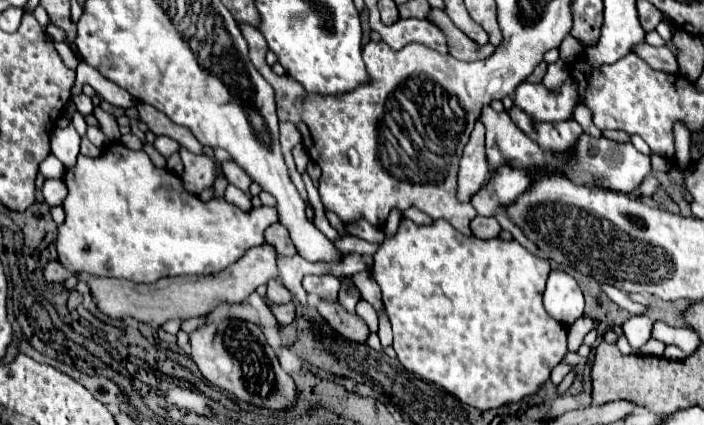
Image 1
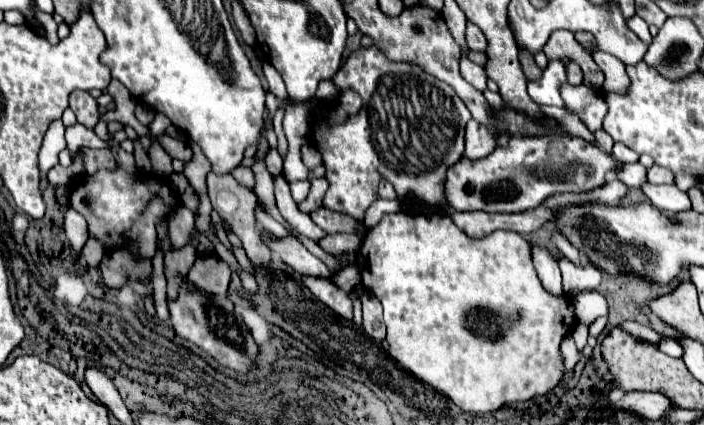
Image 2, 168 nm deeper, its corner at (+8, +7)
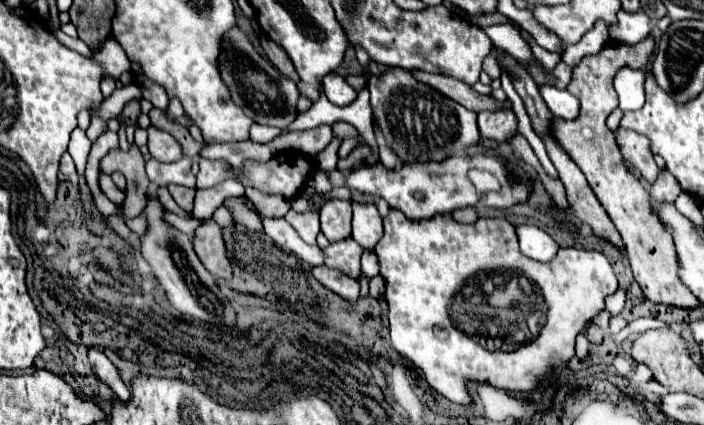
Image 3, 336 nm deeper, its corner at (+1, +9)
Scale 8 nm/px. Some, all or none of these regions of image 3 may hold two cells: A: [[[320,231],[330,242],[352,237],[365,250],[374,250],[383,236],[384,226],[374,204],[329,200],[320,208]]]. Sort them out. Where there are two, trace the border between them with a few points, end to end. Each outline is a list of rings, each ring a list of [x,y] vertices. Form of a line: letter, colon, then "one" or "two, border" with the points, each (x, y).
A: two, border (352, 203), (351, 220), (351, 236)

